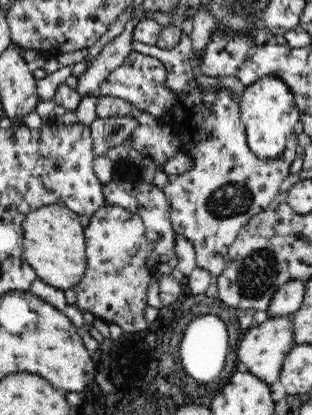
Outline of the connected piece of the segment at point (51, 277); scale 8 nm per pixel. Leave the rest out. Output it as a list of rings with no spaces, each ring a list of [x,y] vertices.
[[[41,206],[38,210],[33,210],[27,214],[22,226],[23,258],[37,274],[38,280],[62,291],[73,288],[86,272],[84,226],[80,224],[78,217],[79,215],[66,206]]]

